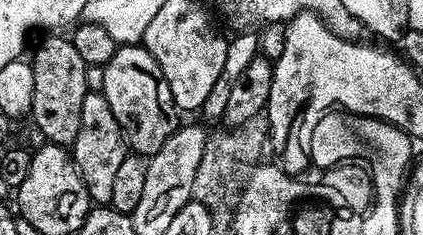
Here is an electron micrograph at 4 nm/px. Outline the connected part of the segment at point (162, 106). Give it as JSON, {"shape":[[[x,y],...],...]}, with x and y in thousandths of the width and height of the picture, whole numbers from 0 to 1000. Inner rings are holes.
{"shape":[[[288,191],[251,264],[243,302],[239,396],[255,430],[255,464],[265,464],[265,498],[274,498],[284,532],[305,638],[338,668],[366,660],[426,540],[426,477],[378,277],[369,277],[359,226],[350,226],[343,196]]]}

